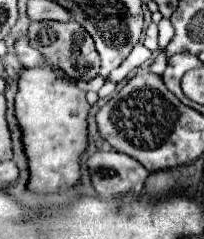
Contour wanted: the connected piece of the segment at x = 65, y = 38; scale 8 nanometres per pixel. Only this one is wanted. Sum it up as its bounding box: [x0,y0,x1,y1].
[28,22,100,80]

